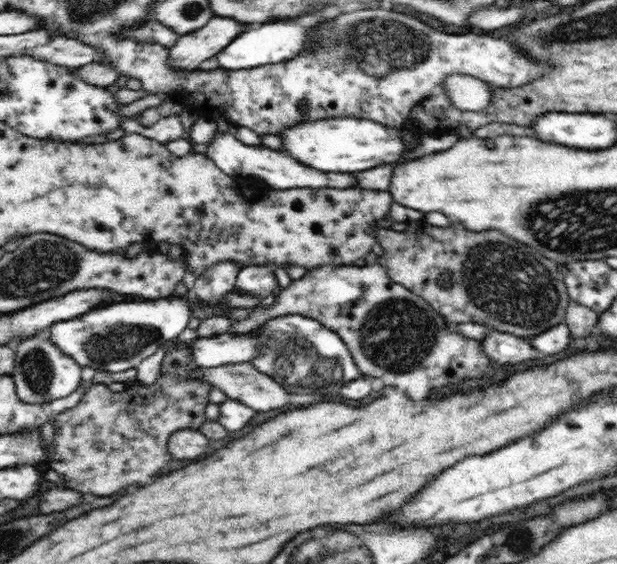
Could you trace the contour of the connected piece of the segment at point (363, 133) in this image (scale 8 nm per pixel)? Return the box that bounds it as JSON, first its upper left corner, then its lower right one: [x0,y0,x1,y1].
[278,117,406,173]

